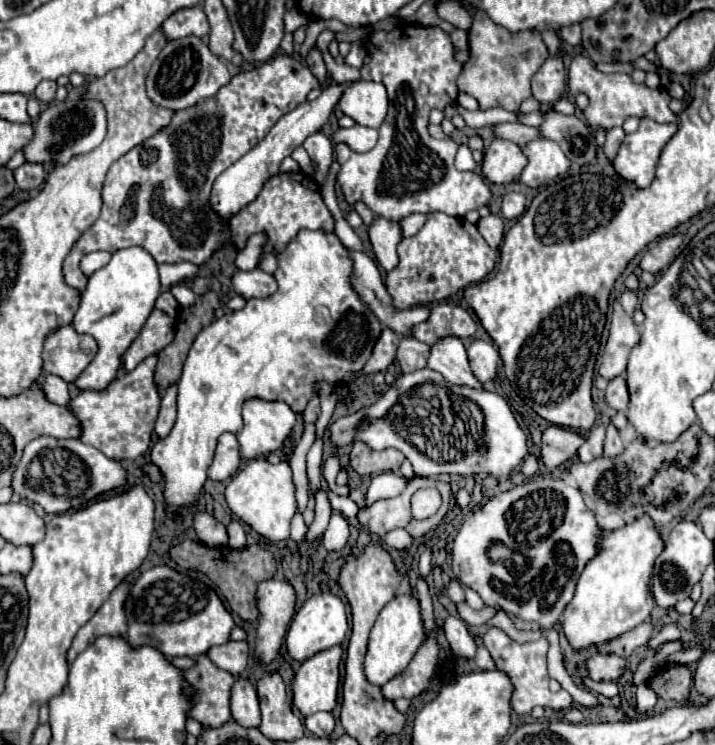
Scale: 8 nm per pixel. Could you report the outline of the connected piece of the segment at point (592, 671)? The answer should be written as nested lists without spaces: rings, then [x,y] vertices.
[[[594,652],[586,662],[584,662],[588,674],[592,680],[598,682],[616,682],[628,668],[628,660],[620,658],[616,654],[602,654],[602,652]]]

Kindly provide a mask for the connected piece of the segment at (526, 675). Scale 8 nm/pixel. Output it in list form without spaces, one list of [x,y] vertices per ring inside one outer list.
[[[488,628],[484,638],[484,646],[490,650],[496,666],[500,672],[506,672],[506,676],[510,678],[514,692],[512,692],[512,708],[518,714],[530,714],[530,710],[534,706],[542,706],[542,708],[552,708],[552,710],[566,710],[572,706],[572,696],[564,690],[560,692],[552,692],[548,688],[550,676],[546,672],[546,652],[548,652],[548,642],[546,638],[540,638],[536,642],[526,642],[526,644],[518,644],[514,640],[510,640],[500,628]]]

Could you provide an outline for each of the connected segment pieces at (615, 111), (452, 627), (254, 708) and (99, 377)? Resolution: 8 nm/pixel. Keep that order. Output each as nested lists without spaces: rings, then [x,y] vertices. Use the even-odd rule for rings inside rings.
[[[576,56],[568,68],[568,88],[572,94],[584,92],[588,96],[588,106],[582,110],[586,124],[590,126],[592,134],[596,134],[598,128],[610,130],[614,126],[622,126],[622,122],[628,116],[636,118],[652,118],[660,124],[676,122],[676,114],[670,112],[668,104],[672,96],[664,88],[648,88],[646,84],[634,84],[628,74],[604,74],[596,70],[594,62],[588,56]]]
[[[454,616],[446,618],[442,630],[444,630],[446,640],[450,642],[450,648],[456,656],[462,656],[462,658],[468,658],[468,660],[472,660],[476,656],[474,638],[466,630],[466,624],[460,618],[454,618]]]
[[[236,680],[232,686],[232,718],[244,728],[260,726],[260,708],[256,690],[248,680]]]
[[[142,246],[116,250],[112,260],[88,278],[88,286],[82,294],[82,302],[72,320],[72,326],[80,334],[94,336],[100,350],[88,368],[74,380],[80,390],[104,390],[116,378],[120,370],[120,354],[124,354],[124,350],[132,344],[132,338],[136,338],[140,326],[154,310],[158,294],[158,264]]]

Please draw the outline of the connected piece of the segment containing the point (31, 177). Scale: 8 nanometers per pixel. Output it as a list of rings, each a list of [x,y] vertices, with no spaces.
[[[24,162],[20,168],[14,170],[14,178],[16,178],[18,188],[22,188],[22,190],[38,188],[38,186],[44,182],[44,170],[42,170],[42,164]]]

